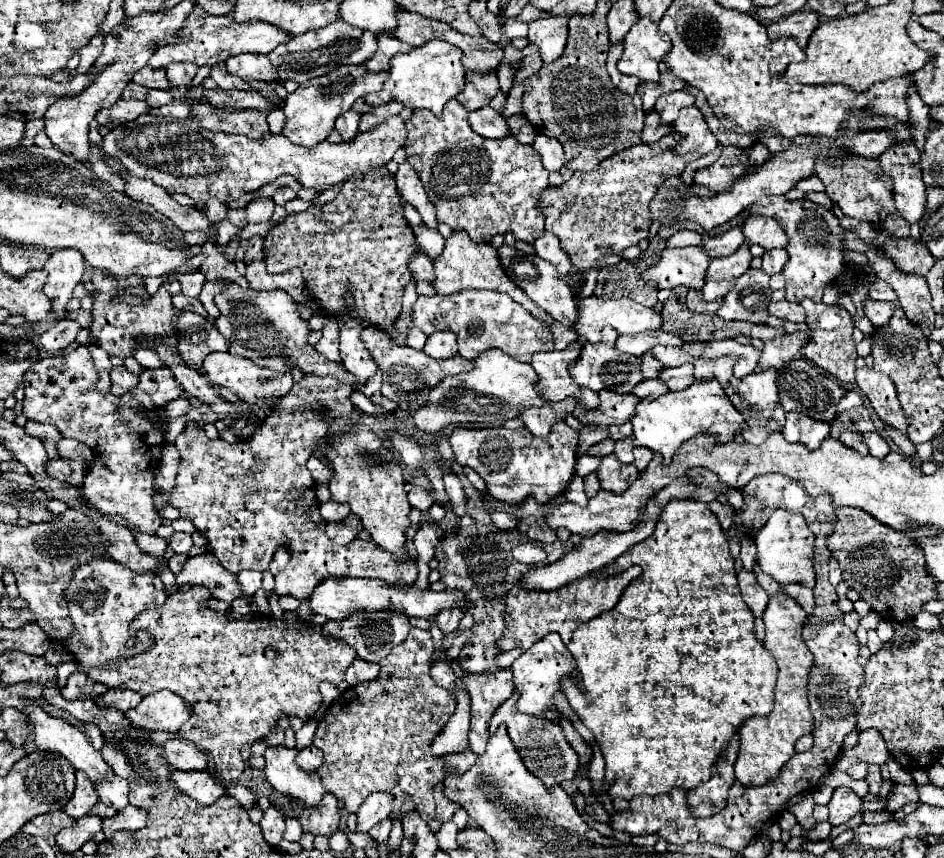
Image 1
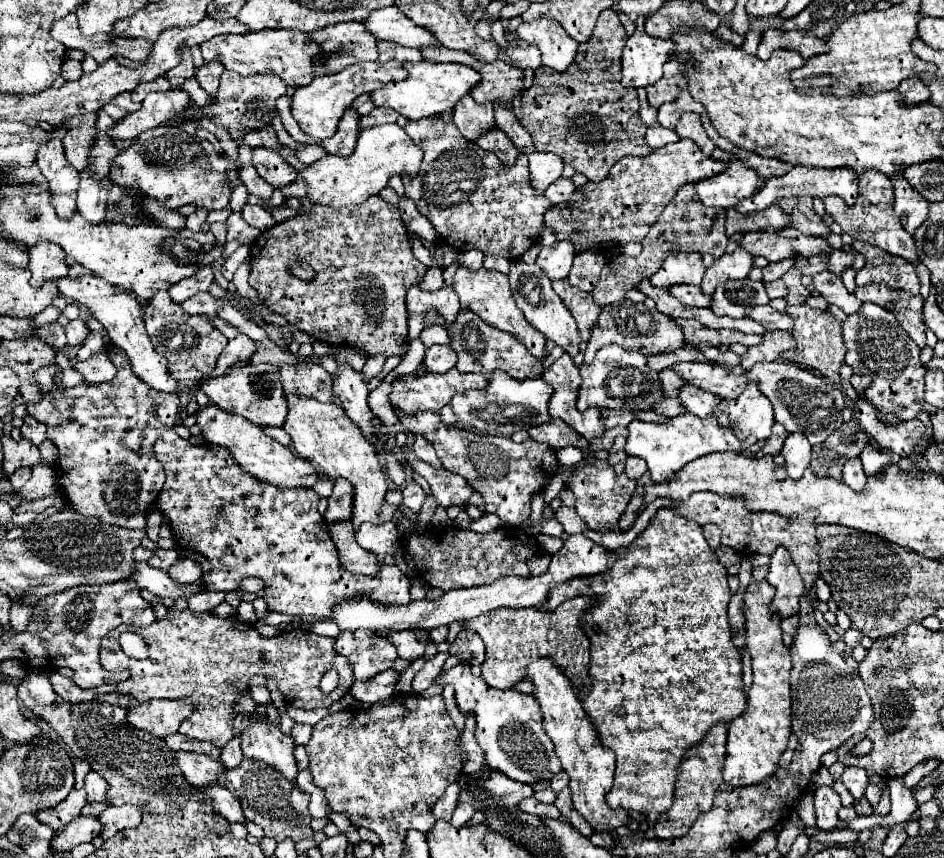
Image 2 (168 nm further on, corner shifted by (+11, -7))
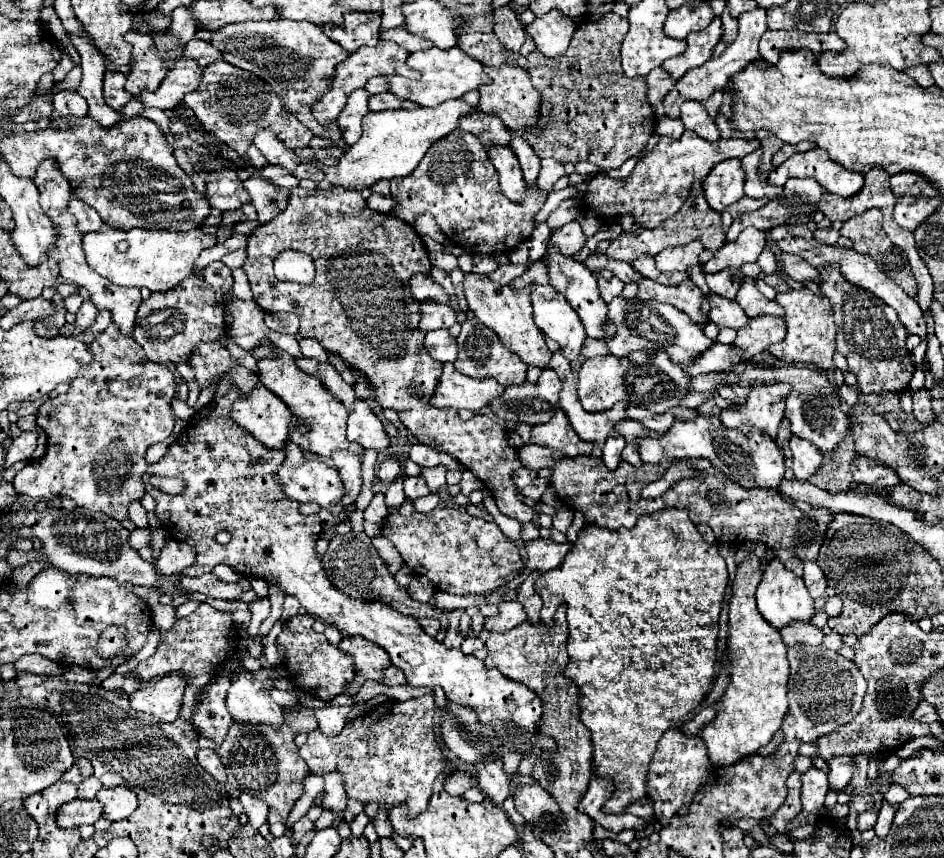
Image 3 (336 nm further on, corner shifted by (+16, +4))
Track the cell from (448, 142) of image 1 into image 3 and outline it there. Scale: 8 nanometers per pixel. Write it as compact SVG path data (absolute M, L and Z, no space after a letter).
M462 129L436 141L408 177L390 183L392 197L398 201L398 207L392 211L396 217L414 225L418 215L430 213L450 243L474 255L506 253L526 241L534 231L534 217L548 197L546 191L526 185L526 199L522 203L510 201L500 191L498 173L478 137Z

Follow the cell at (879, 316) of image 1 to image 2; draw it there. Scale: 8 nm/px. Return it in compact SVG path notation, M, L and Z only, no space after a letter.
M819 272L813 276L813 286L817 288L817 292L829 302L829 304L835 304L839 306L845 314L853 314L853 312L859 312L861 310L861 302L851 294L847 292L847 288L843 286L841 278L837 278L833 272Z

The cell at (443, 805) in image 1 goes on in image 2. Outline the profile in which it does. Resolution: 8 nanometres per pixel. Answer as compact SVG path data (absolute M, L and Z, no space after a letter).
M457 782L449 784L449 788L445 790L445 794L437 800L437 804L433 806L433 816L435 820L451 820L453 816L453 810L457 806L457 800L459 800L459 794L461 794L461 786Z

